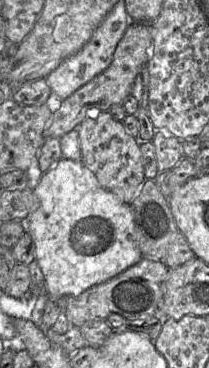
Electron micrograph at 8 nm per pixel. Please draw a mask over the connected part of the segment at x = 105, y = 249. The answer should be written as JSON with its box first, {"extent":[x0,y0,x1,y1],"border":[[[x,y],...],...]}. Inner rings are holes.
{"extent":[26,158,143,302],"border":[[[61,158],[42,174],[33,194],[33,211],[26,218],[26,231],[35,243],[35,259],[44,274],[49,301],[56,302],[61,296],[78,296],[117,276],[143,258],[129,204],[103,188],[82,161]]]}

